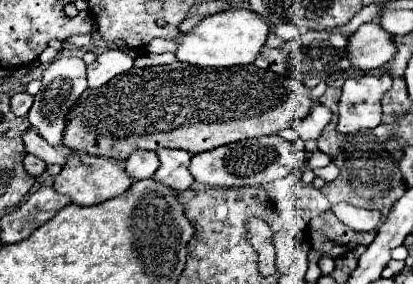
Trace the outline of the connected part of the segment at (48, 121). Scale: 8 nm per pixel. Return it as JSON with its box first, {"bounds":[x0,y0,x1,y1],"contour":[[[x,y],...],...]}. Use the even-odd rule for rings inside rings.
{"bounds":[27,56,87,146],"contour":[[[69,56],[69,58],[55,58],[47,70],[43,72],[43,88],[37,92],[33,106],[27,114],[29,124],[43,136],[51,146],[63,146],[63,132],[65,132],[65,116],[69,108],[77,102],[77,98],[87,90],[87,78],[85,78],[85,62],[81,58]]]}

